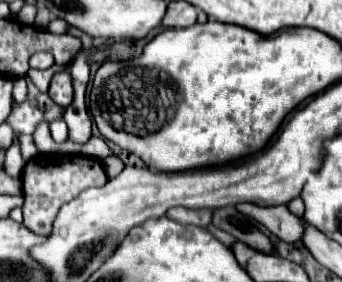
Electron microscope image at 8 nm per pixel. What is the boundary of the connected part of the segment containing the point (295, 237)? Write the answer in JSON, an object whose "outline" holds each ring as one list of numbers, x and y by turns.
{"outline":[[238,203,236,209,242,215,256,219,260,225,264,225,270,233,274,233,282,241,296,243,302,237,302,221,296,215,292,215,286,205,258,207,254,203]]}

